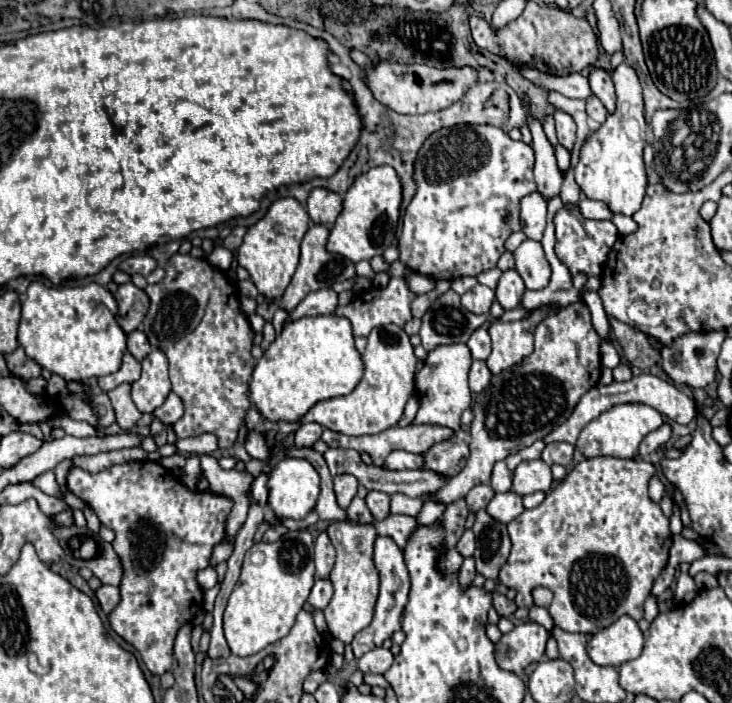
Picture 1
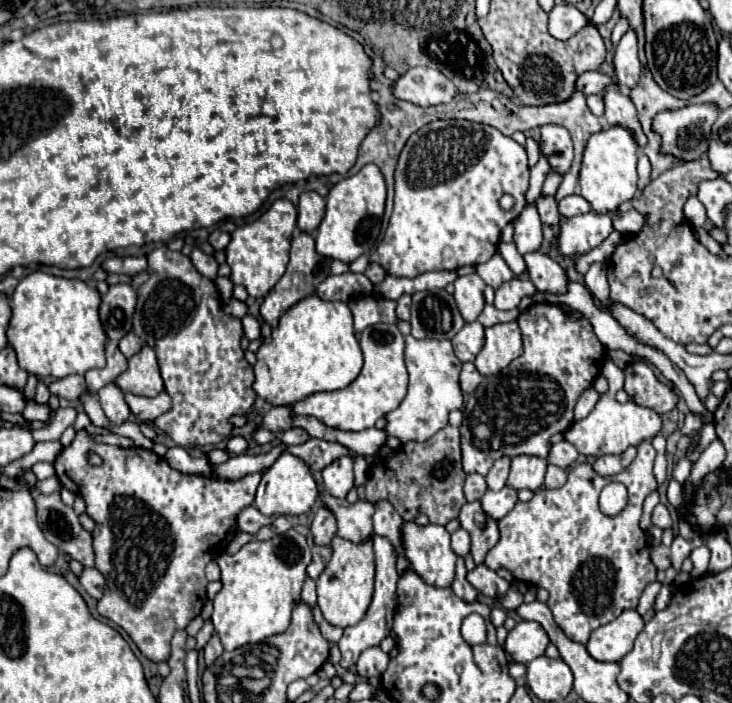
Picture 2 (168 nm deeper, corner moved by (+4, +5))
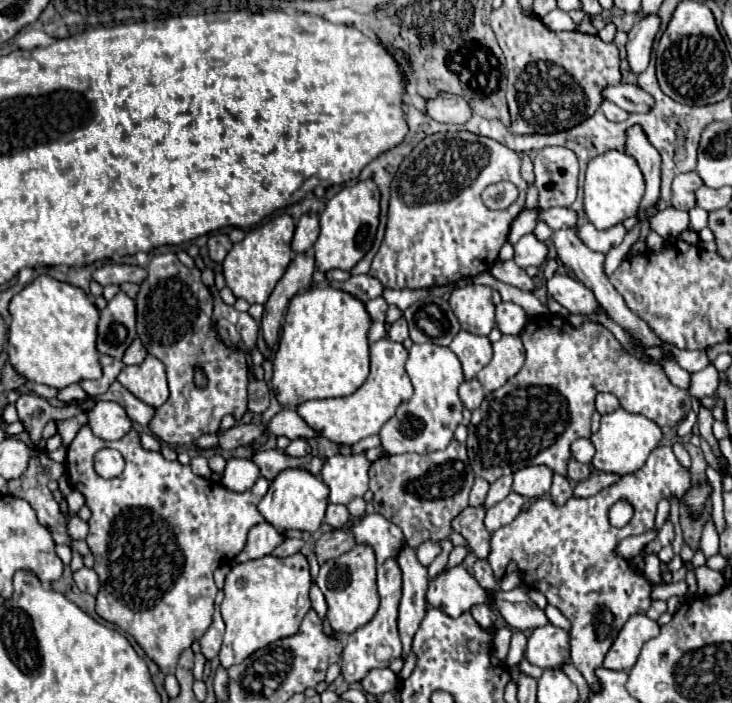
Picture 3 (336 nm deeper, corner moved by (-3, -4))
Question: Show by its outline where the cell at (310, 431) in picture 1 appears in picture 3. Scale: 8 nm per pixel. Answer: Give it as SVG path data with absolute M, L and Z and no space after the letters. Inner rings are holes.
M298 438L298 440L292 440L284 452L286 452L288 456L300 458L300 456L306 456L306 454L310 452L310 446L308 446L308 442L306 442L304 438Z

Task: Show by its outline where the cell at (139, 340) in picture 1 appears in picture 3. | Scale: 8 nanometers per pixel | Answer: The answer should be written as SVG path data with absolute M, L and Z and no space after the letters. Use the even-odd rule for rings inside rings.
M136 338L130 346L128 346L128 350L124 352L124 358L122 358L122 362L128 366L128 364L140 364L144 358L146 358L146 350L144 350L144 346L142 346L142 342Z

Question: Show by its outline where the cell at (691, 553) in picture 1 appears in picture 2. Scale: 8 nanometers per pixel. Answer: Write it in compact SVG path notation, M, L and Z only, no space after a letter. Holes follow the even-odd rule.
M699 545L691 551L689 559L693 561L693 570L690 575L692 578L703 576L707 573L709 561L710 561L710 550L705 545Z

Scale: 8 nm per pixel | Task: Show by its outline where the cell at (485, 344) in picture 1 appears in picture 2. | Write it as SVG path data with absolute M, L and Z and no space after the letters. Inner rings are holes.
M479 321L467 323L453 339L453 347L455 347L455 355L459 357L459 361L475 361L477 353L483 349L485 343L485 335L483 335L483 325Z

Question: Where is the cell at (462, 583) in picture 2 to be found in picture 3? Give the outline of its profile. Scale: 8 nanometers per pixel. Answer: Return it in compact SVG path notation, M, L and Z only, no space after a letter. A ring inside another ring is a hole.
M488 604L474 606L470 612L472 612L472 616L474 616L474 620L478 622L480 628L484 628L484 630L494 630L496 628L496 614L492 612L492 608Z

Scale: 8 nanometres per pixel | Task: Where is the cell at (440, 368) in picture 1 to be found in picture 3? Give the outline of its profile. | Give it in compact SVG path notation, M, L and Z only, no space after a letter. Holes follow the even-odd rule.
M414 344L408 350L406 372L412 380L414 394L408 402L402 402L396 414L382 426L378 432L380 446L386 454L428 454L436 450L444 450L452 438L456 426L462 422L462 402L458 396L458 386L464 382L462 366L456 354L450 348L428 344Z

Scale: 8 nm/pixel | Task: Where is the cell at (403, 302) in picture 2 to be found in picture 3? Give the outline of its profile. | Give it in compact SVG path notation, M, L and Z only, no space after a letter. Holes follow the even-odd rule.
M404 318L396 320L396 322L388 328L386 336L388 336L392 342L404 342L404 340L408 338L408 324L406 324L406 320L404 320Z

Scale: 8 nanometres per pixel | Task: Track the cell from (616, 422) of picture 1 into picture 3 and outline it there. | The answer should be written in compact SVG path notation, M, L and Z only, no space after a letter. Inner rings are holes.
M618 408L616 412L602 416L600 430L590 438L592 444L596 446L596 456L592 460L592 466L596 472L608 472L618 476L632 474L644 466L648 454L660 444L660 438L662 438L662 430L652 420Z

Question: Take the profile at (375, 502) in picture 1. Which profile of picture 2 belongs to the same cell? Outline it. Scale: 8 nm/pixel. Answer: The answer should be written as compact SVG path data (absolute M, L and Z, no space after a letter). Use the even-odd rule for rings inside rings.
M377 501L375 513L373 513L373 533L387 537L393 543L393 547L397 549L397 553L399 553L399 559L397 559L399 573L403 573L409 567L409 561L405 559L403 547L401 547L401 525L403 525L403 519L393 509L393 505L389 501Z

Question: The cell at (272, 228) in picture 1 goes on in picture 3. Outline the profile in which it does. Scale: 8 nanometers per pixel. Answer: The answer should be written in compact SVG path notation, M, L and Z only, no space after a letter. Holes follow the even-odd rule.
M282 214L250 230L242 242L232 246L222 262L222 274L226 278L226 286L234 292L236 298L244 298L248 304L266 304L276 282L282 278L294 256L290 246L292 236L294 220L288 214Z

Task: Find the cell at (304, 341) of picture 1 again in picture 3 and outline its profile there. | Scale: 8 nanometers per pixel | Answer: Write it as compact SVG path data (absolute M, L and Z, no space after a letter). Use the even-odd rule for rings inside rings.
M308 288L296 294L290 304L282 324L282 338L278 344L278 352L274 358L274 374L272 374L272 390L276 400L282 406L296 408L306 400L320 398L336 398L354 394L364 380L368 378L368 330L370 330L370 314L366 312L364 302L352 298L352 294L338 288Z

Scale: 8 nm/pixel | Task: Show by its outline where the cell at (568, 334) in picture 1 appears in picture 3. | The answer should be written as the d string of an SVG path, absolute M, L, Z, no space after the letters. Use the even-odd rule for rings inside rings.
M556 314L534 316L520 334L526 350L526 362L522 370L510 378L502 388L490 392L480 408L472 412L472 422L468 426L468 458L476 476L496 482L502 474L514 474L520 468L544 464L556 474L566 476L568 462L572 458L570 444L578 438L590 438L590 418L594 408L594 398L600 392L610 392L620 400L626 412L642 414L656 422L660 428L676 428L682 418L692 408L692 398L686 390L674 386L664 374L660 364L640 362L640 358L628 354L614 334L596 322L586 320L582 328L574 328L566 318Z

